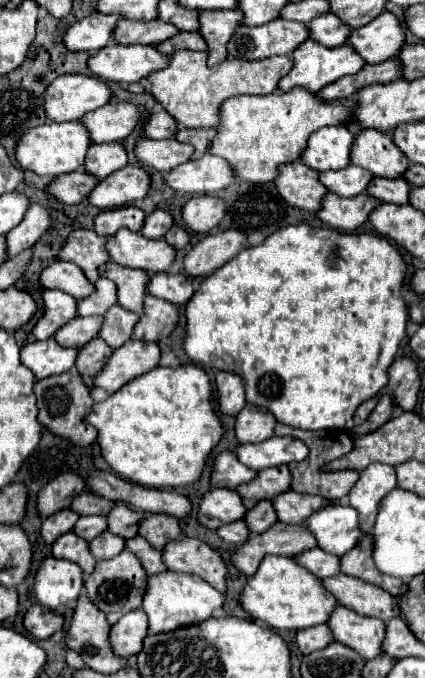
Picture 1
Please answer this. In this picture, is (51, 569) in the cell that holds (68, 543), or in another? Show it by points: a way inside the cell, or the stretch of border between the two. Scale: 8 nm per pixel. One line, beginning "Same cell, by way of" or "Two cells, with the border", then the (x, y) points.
Two cells, with the border (49, 554), (51, 556), (54, 556), (56, 559), (67, 559), (68, 561), (73, 561), (74, 563), (77, 563), (83, 569), (85, 576)

